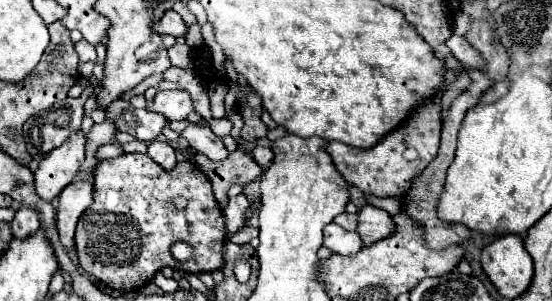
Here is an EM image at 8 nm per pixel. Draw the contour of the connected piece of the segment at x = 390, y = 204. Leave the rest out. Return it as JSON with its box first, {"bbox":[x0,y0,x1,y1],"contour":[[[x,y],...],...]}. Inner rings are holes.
{"bbox":[365,194,401,216],"contour":[[[365,194],[365,200],[367,200],[369,204],[373,204],[373,206],[383,208],[383,210],[389,212],[391,216],[399,214],[399,210],[401,210],[401,200],[399,200],[399,198],[377,198],[377,196],[371,196],[371,194]]]}

